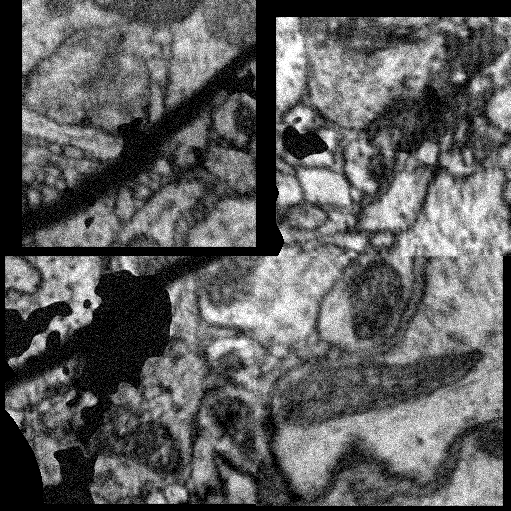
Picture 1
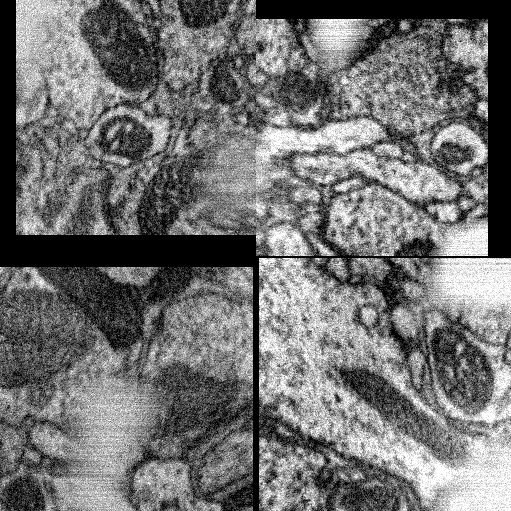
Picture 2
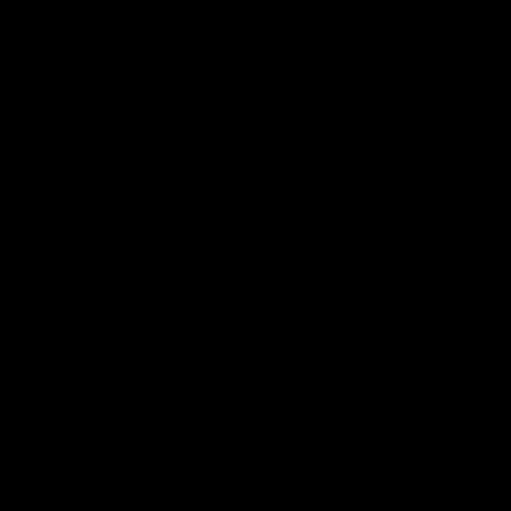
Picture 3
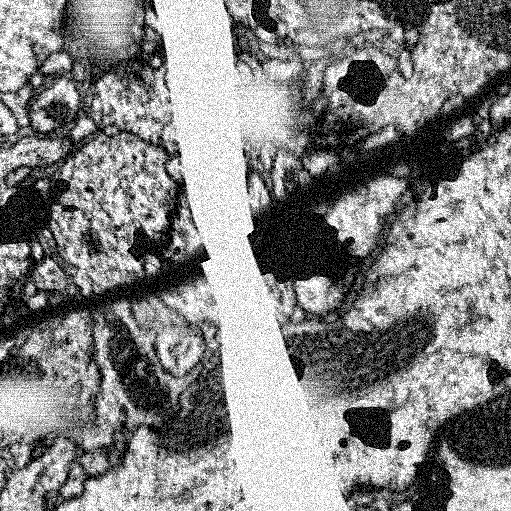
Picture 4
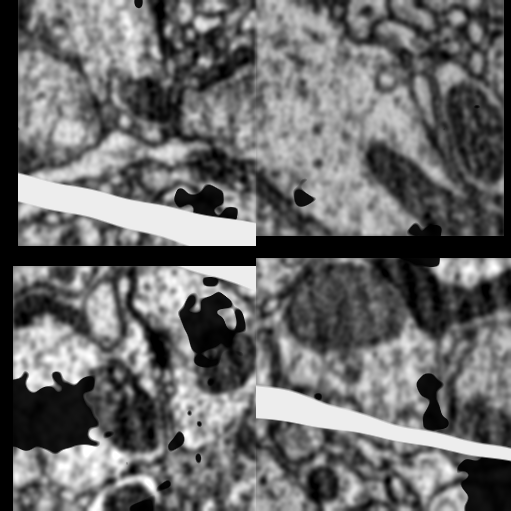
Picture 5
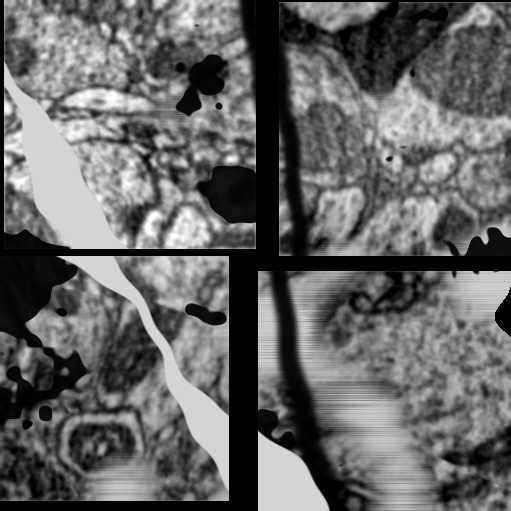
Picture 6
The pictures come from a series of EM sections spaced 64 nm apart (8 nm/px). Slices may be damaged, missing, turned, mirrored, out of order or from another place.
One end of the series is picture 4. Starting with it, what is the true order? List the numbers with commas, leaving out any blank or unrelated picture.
4, 1, 5, 2, 6

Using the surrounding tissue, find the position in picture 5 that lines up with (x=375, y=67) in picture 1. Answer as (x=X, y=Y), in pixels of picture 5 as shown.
(x=229, y=108)

